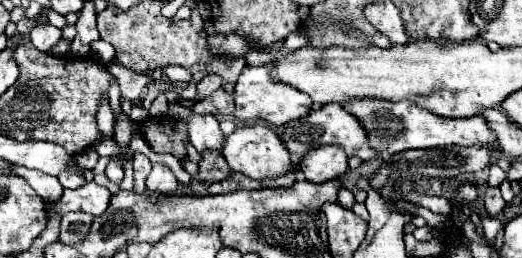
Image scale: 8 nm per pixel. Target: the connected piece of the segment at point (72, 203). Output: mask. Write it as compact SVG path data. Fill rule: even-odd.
M90 181L74 191L64 189L60 201L56 201L54 205L48 205L48 217L52 215L52 211L58 211L62 215L68 211L84 211L98 217L108 209L110 199L112 199L112 193L106 187L100 187L94 181Z

